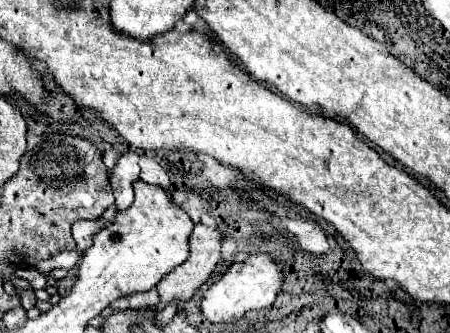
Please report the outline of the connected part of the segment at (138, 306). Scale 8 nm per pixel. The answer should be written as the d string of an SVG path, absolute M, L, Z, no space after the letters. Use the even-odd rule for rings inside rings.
M149 290L149 292L139 292L139 294L131 294L131 298L119 298L111 304L111 308L115 310L123 310L123 308L133 308L133 310L145 310L151 308L159 302L157 290Z

